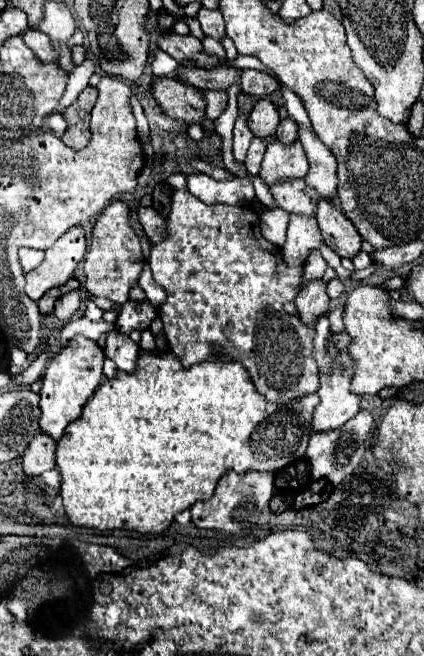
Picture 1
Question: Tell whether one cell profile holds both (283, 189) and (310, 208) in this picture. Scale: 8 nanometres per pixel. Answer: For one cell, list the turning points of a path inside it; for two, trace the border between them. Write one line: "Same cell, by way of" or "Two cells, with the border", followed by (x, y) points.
Same cell, by way of (299, 194)

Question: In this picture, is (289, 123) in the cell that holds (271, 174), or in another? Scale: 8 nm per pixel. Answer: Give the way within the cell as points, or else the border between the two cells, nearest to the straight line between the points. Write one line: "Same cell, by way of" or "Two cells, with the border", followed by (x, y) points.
Two cells, with the border (276, 138), (281, 143), (284, 144), (291, 144), (293, 141), (296, 141), (297, 139)

